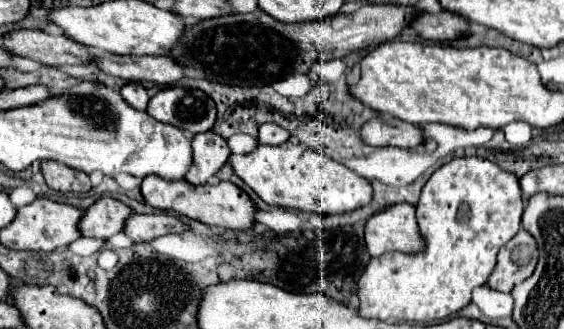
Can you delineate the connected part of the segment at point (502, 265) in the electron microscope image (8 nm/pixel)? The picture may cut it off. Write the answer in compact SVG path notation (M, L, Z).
M519 230L519 234L499 250L497 266L489 278L489 286L499 292L511 292L517 282L523 282L533 274L537 254L535 238L531 238L531 234L525 230Z

